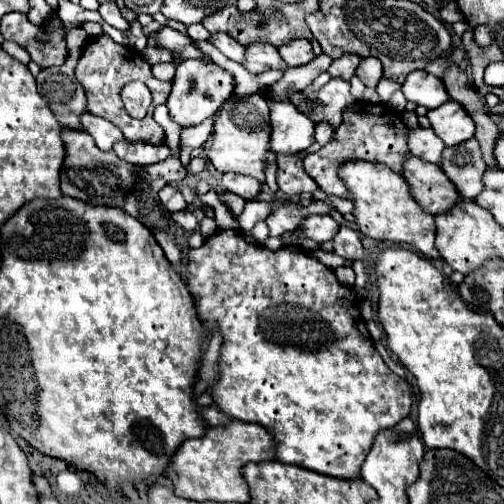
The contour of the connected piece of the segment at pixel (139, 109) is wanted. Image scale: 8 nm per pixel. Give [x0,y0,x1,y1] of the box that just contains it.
[121,81,152,119]

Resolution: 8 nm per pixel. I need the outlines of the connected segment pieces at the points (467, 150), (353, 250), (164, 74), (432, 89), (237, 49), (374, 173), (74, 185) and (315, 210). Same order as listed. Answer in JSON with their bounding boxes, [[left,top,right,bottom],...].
[[441,138,487,200],[333,226,365,260],[153,63,176,80],[401,70,449,108],[209,34,245,64],[341,160,441,260],[61,130,139,208],[267,200,335,237]]

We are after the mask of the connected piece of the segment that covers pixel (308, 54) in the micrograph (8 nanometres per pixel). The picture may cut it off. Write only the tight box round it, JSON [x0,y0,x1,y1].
[279,40,315,68]

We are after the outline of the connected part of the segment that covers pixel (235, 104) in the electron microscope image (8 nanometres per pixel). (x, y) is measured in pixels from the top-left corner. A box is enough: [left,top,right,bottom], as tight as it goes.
[209,94,269,182]

